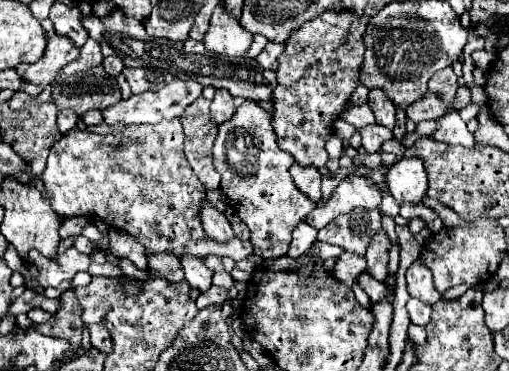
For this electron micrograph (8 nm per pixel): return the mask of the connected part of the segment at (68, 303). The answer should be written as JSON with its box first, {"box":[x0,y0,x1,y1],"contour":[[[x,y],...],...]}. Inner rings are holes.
{"box":[36,290,84,346],"contour":[[[66,290],[60,296],[60,308],[52,316],[52,320],[48,320],[46,324],[38,324],[36,328],[42,334],[50,334],[50,336],[56,336],[56,338],[66,338],[66,340],[74,342],[74,346],[80,346],[82,328],[84,328],[80,312],[82,310],[78,306],[78,298],[76,298],[74,290]]]}

